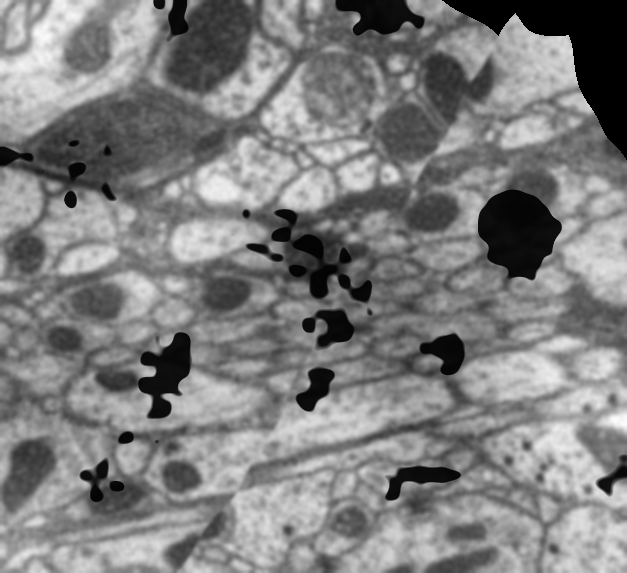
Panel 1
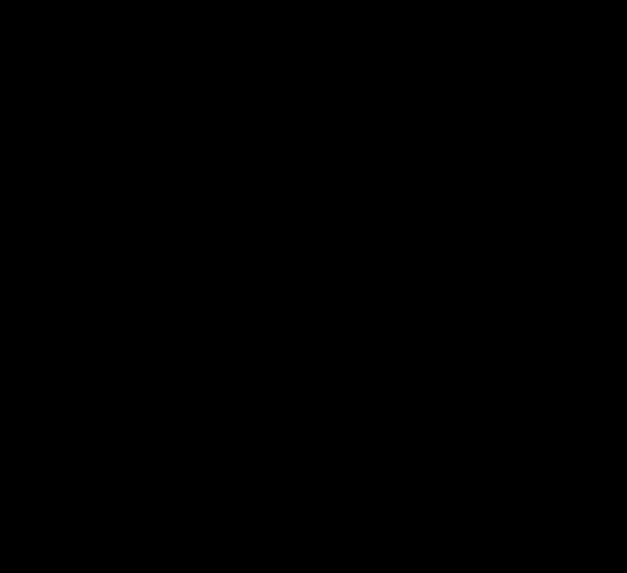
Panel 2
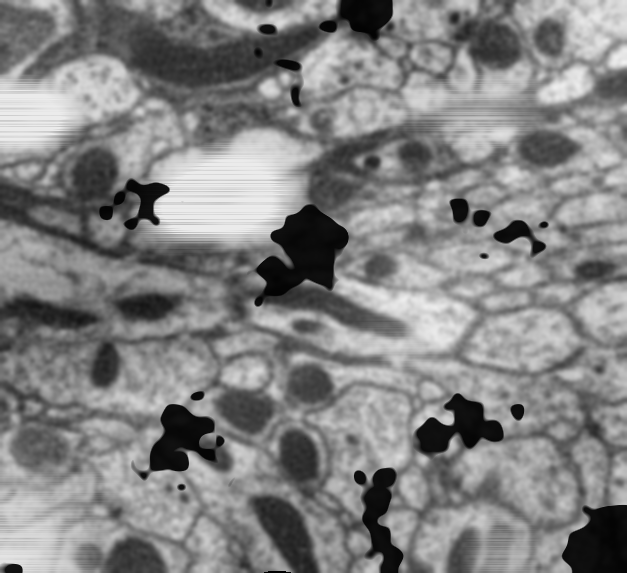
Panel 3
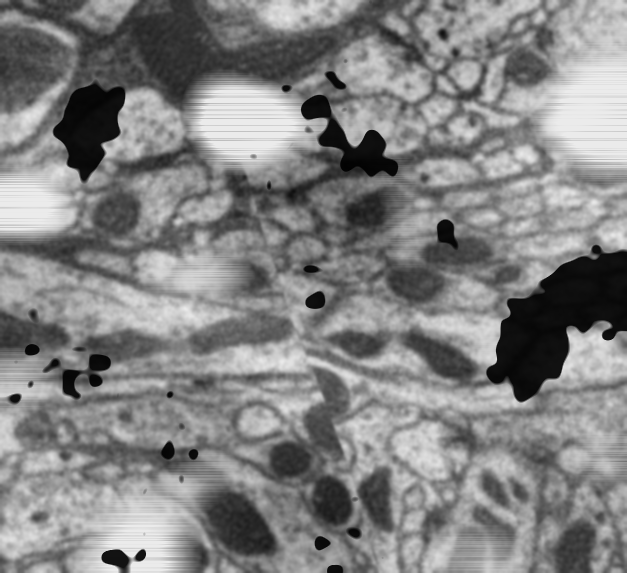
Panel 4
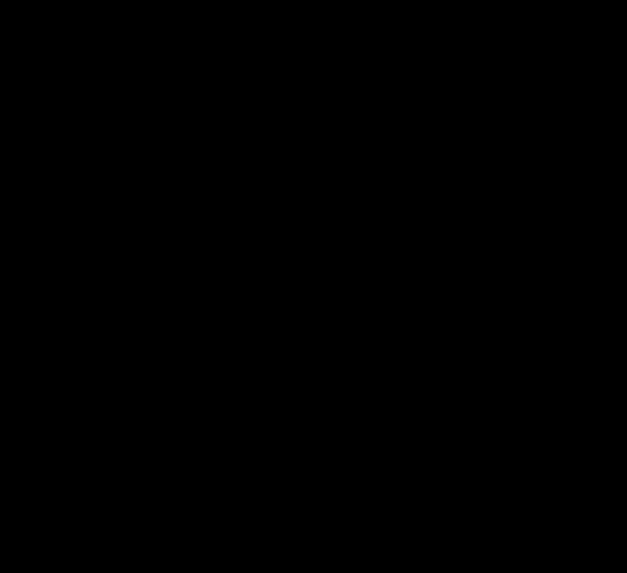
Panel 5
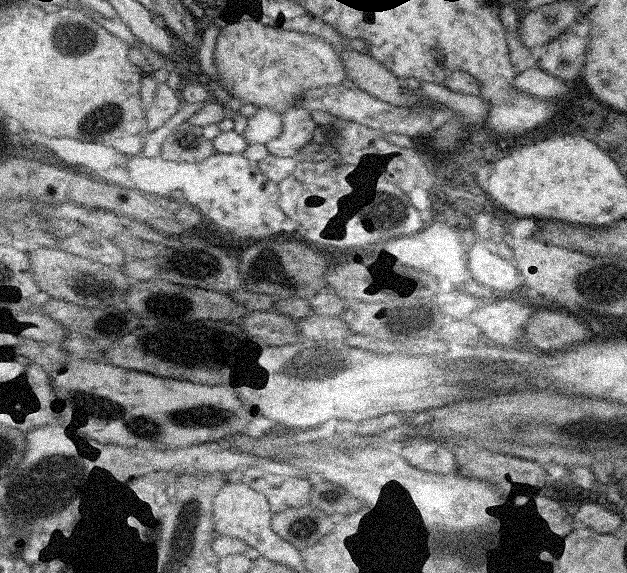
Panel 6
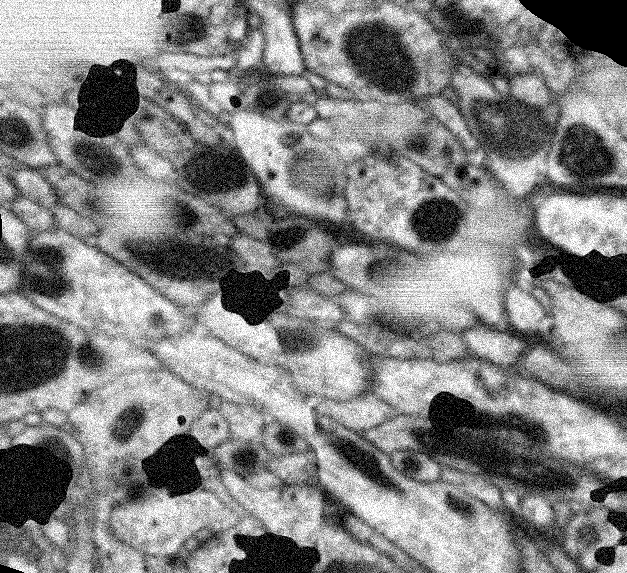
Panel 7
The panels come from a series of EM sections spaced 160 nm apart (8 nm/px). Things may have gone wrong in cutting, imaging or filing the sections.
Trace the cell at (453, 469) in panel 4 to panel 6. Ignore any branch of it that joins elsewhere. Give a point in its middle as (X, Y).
(238, 512)

